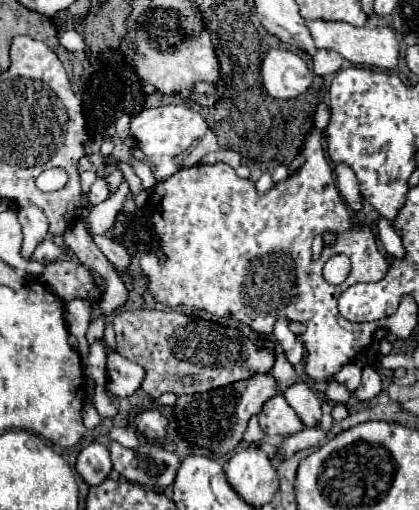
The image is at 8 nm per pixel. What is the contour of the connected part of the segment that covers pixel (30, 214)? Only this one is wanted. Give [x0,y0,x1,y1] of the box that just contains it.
[17,207,49,257]

